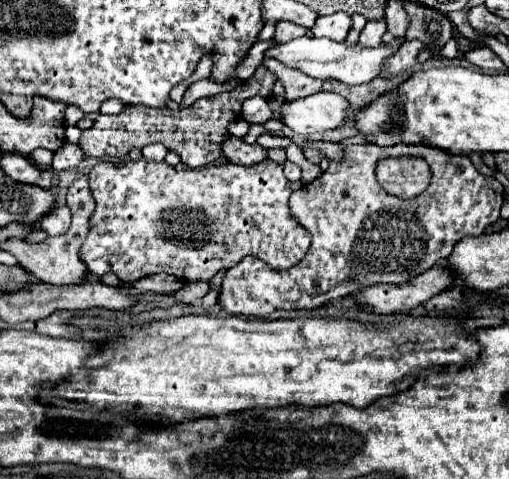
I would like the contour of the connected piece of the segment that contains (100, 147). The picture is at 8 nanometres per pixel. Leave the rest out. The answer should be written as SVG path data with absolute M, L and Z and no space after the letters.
M260 65L260 69L256 71L254 77L250 77L248 81L244 81L238 91L230 91L230 93L220 93L214 97L204 97L194 101L190 107L214 107L212 119L204 119L202 115L196 115L194 125L192 119L172 119L172 109L150 109L144 105L126 105L122 113L118 115L98 115L94 125L88 131L82 131L80 137L80 147L82 151L90 157L126 157L128 151L132 149L142 149L150 143L164 143L168 151L174 151L180 155L182 163L186 163L188 167L196 169L196 167L206 167L210 163L214 163L216 159L224 157L222 153L222 143L230 137L228 133L228 125L236 119L240 119L240 111L242 111L242 103L248 97L254 95L262 95L262 97L272 97L270 85L274 83L274 73L270 73L264 65Z

